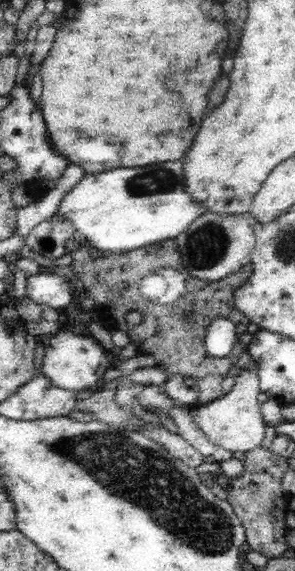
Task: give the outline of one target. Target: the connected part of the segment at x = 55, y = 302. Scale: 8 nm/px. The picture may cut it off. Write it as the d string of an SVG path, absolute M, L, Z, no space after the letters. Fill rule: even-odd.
M41 271L35 275L27 275L26 296L34 302L52 308L67 308L74 299L74 291L70 282L51 271Z

